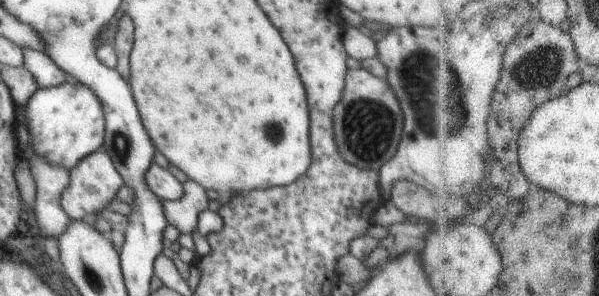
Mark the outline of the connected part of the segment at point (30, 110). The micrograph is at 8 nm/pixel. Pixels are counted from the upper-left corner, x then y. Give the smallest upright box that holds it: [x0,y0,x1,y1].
[16,81,105,171]

